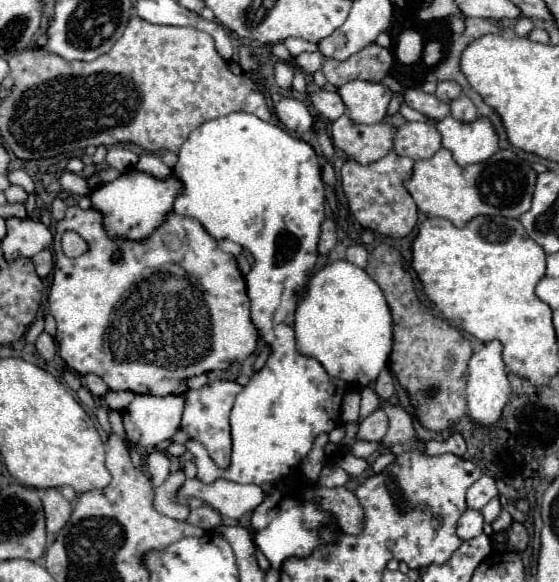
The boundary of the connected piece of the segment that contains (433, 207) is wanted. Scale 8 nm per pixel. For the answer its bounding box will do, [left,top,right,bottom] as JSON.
[405,148,537,228]

